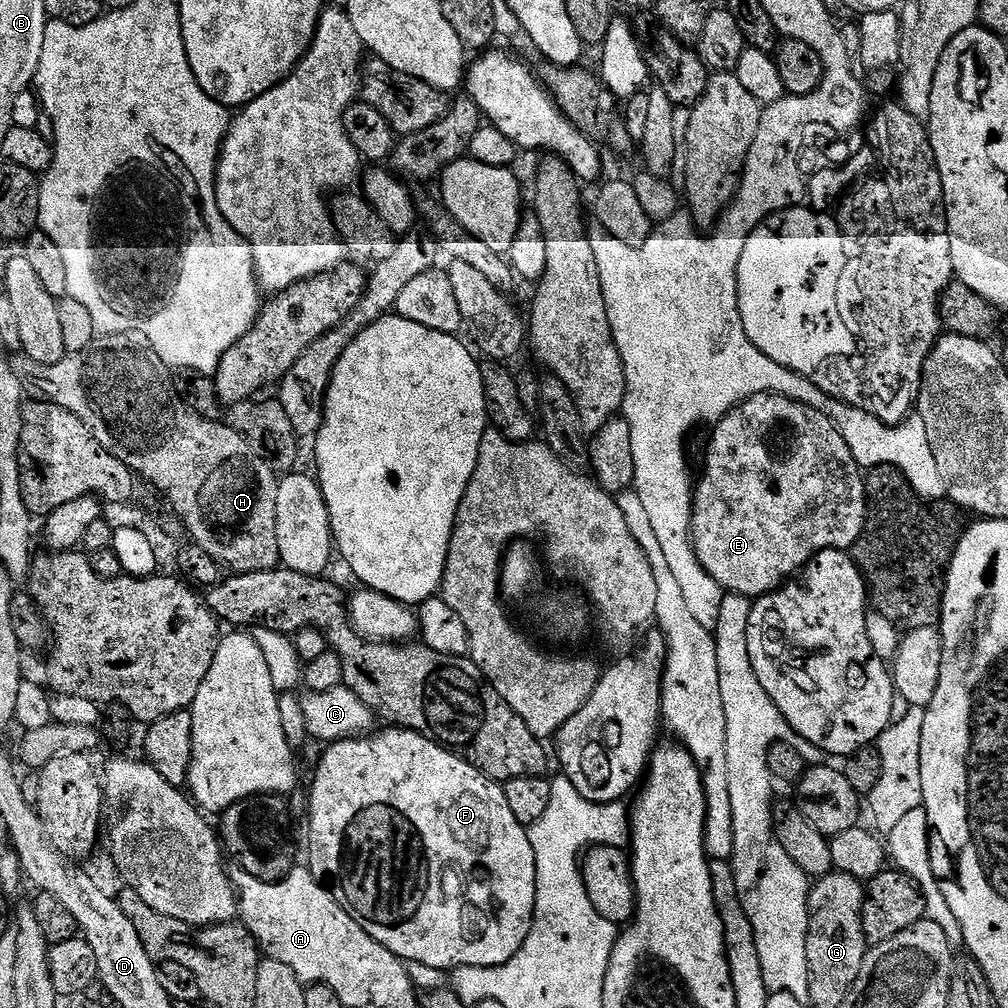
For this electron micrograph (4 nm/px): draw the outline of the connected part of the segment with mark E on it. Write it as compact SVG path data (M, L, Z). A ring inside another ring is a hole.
M763 392L751 396L745 404L739 404L711 429L712 437L708 440L708 453L704 456L704 473L698 476L694 484L692 497L692 545L698 554L698 560L710 578L718 582L718 586L725 593L734 596L759 598L768 590L779 588L781 576L788 575L792 568L796 568L801 561L808 558L809 553L817 548L827 547L830 544L846 545L849 541L858 539L862 534L865 522L868 521L868 495L864 485L865 473L861 465L856 463L850 446L846 446L846 438L836 428L836 423L818 410L806 406L797 400L785 396L776 396L772 392Z

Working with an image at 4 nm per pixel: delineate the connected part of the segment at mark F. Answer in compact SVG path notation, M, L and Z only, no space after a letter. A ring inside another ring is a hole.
M388 726L383 730L385 732L373 731L370 738L333 740L325 747L328 749L321 754L320 761L316 764L316 773L312 776L312 788L307 789L308 811L306 821L308 820L309 860L306 861L306 867L308 871L311 872L314 879L330 889L332 897L340 903L342 910L346 910L346 914L350 914L350 918L354 918L354 922L358 922L358 926L362 926L362 930L366 930L366 934L370 934L370 938L374 938L374 942L386 946L402 961L411 962L413 965L415 965L414 963L421 964L424 968L445 968L445 970L461 968L462 966L497 968L506 962L510 962L510 958L514 958L514 954L518 954L518 950L522 950L522 946L532 929L532 919L536 913L536 863L534 862L534 846L530 846L527 827L520 824L518 818L514 818L514 814L510 810L510 802L506 802L503 787L497 781L491 780L490 777L483 776L473 764L466 762L461 756L457 756L455 752L448 751L443 744L434 740L427 740L417 732L409 732L406 728L397 728L395 726Z

